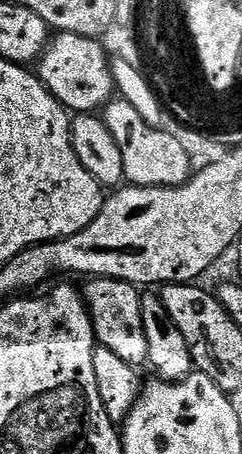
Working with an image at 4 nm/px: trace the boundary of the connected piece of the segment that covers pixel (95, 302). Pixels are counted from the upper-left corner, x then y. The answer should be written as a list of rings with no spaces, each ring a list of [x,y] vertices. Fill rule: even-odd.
[[[89,277],[86,282],[85,289],[83,288],[83,300],[93,321],[96,344],[107,347],[107,351],[115,351],[115,355],[119,355],[123,363],[134,367],[141,367],[141,364],[144,366],[149,359],[149,348],[143,331],[142,294],[138,286],[114,277]]]

